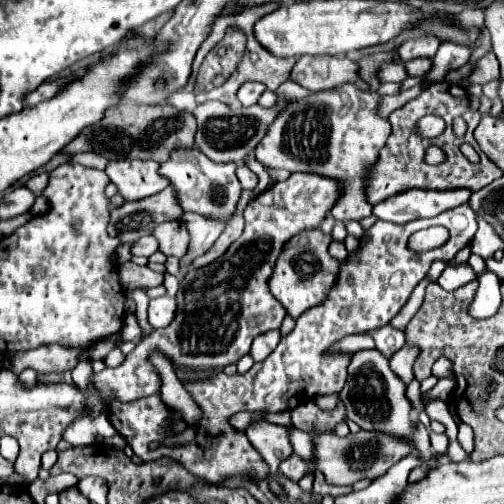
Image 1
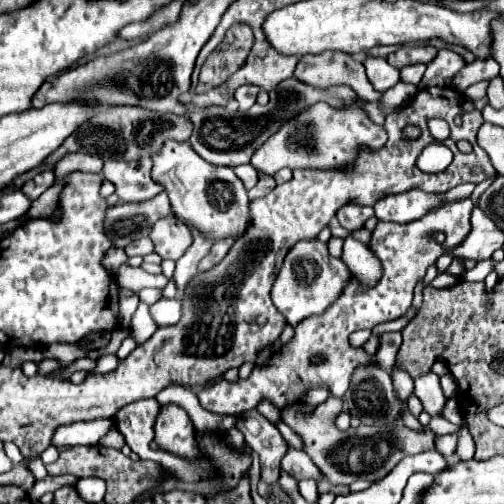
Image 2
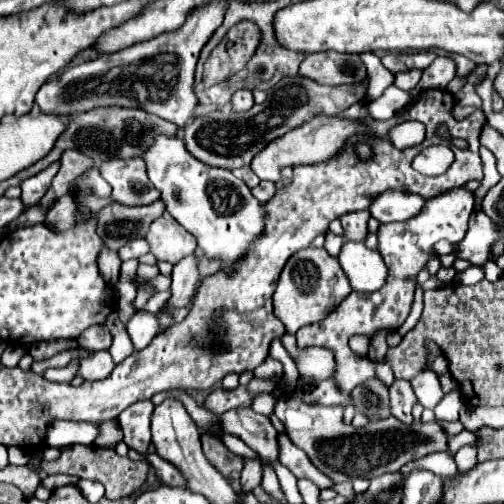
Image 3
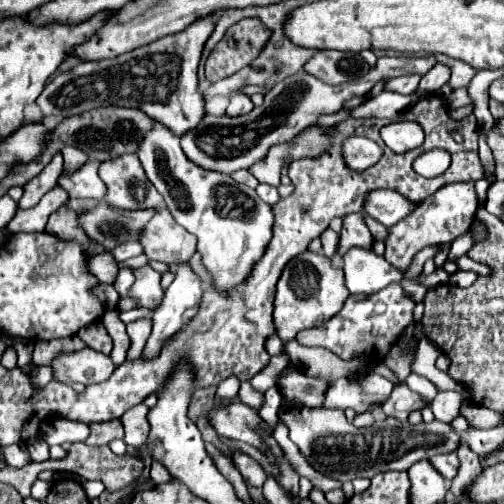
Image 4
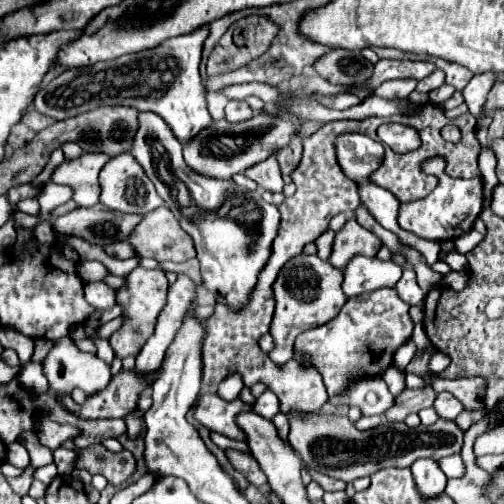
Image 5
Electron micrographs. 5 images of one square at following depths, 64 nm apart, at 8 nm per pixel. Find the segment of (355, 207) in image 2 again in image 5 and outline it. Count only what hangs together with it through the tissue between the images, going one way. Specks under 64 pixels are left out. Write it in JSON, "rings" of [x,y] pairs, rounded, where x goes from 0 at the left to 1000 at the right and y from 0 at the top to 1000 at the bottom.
{"rings":[[[698,429],[679,456],[667,464],[663,476],[663,500],[655,508],[655,520],[667,532],[683,532],[687,520],[706,508],[706,504],[722,504],[722,508],[746,508],[746,500],[754,496],[754,476],[730,460],[726,452],[718,452],[706,433]]]}

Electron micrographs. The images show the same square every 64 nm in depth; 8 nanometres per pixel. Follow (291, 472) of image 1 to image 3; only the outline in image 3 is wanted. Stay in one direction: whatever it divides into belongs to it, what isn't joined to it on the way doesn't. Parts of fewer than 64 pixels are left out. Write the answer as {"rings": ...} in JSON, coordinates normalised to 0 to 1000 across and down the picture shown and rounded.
{"rings":[[[567,861],[552,865],[556,873],[556,921],[563,921],[587,948],[611,948],[619,952],[631,968],[655,968],[659,952],[651,952],[651,944],[643,944],[631,929],[623,929],[623,921],[611,913],[607,897],[587,889],[587,881],[579,881],[579,873]]]}

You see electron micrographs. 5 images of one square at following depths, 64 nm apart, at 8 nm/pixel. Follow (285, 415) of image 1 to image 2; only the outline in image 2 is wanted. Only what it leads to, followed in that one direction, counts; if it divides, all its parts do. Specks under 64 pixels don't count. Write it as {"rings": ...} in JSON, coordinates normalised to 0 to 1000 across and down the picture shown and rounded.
{"rings":[[[520,794],[508,812],[540,839],[550,839],[558,833],[556,813],[548,810],[534,794]]]}

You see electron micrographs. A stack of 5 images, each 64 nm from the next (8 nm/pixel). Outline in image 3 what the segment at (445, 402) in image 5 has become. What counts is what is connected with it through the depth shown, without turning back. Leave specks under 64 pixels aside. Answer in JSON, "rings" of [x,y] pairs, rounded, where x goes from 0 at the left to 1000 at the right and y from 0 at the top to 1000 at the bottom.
{"rings":[[[901,774],[893,782],[885,782],[877,790],[877,798],[861,810],[861,821],[865,821],[865,833],[885,833],[885,837],[905,837],[909,833],[909,817],[917,810],[917,790],[913,790],[913,778]]]}

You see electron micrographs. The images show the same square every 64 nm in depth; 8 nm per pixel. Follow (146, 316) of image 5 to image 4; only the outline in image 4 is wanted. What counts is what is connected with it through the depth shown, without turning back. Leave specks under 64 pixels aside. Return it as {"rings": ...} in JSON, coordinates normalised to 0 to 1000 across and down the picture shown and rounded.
{"rings":[[[282,528],[266,536],[270,560],[258,571],[258,587],[274,591],[274,607],[310,611],[325,587],[325,575],[317,571],[321,544],[310,540],[302,528]]]}

